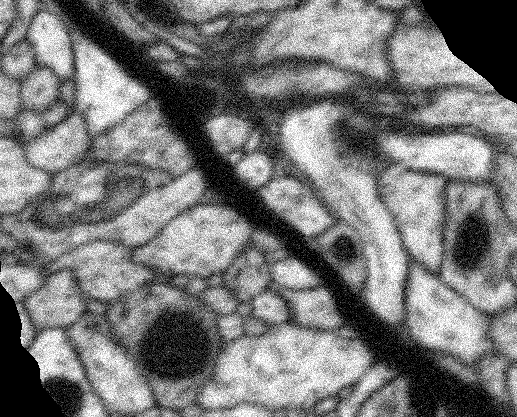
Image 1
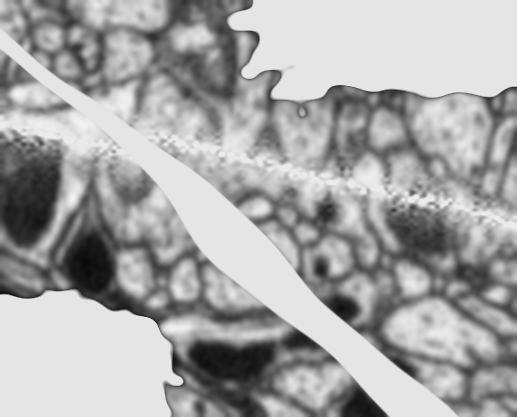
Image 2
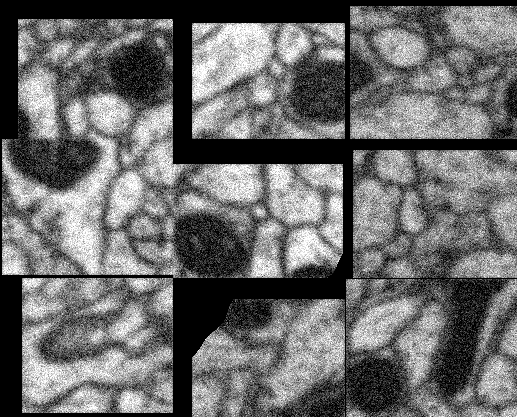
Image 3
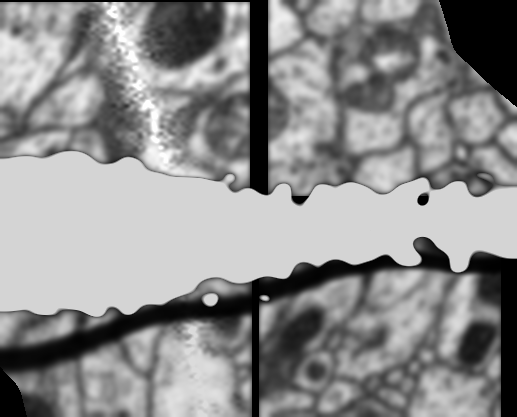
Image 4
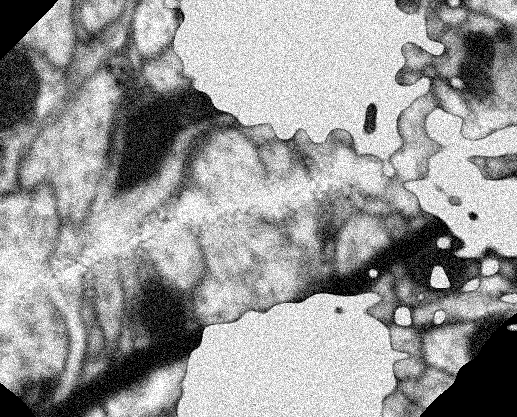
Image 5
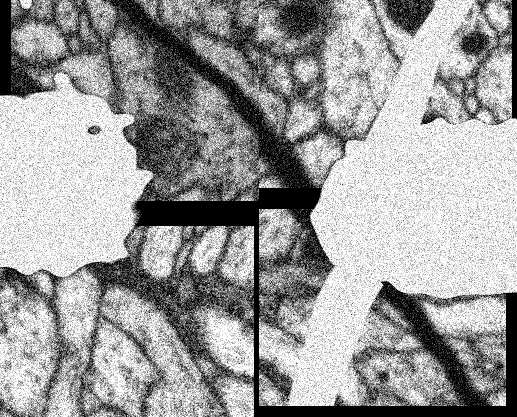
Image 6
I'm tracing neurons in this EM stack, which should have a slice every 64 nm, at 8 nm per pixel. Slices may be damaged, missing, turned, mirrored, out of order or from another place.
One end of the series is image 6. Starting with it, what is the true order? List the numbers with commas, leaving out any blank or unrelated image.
6, 4, 1, 2, 3, 5

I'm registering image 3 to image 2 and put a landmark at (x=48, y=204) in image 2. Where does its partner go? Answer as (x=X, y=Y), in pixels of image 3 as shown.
(x=23, y=165)

